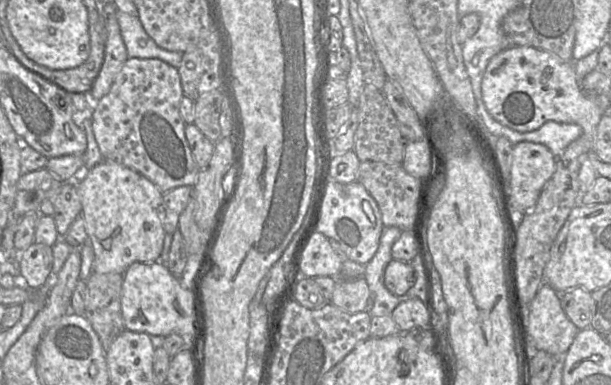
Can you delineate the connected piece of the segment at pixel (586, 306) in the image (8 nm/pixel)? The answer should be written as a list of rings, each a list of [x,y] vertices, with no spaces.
[[[573,288],[560,294],[561,307],[569,320],[579,329],[591,327],[595,314],[595,302],[591,292]]]

